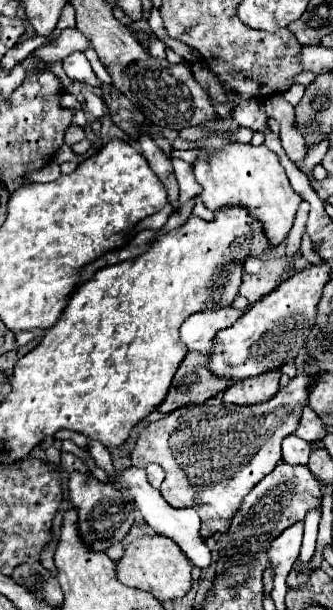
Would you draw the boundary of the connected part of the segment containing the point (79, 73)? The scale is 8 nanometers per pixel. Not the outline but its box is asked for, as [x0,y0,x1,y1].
[64,53,100,87]

